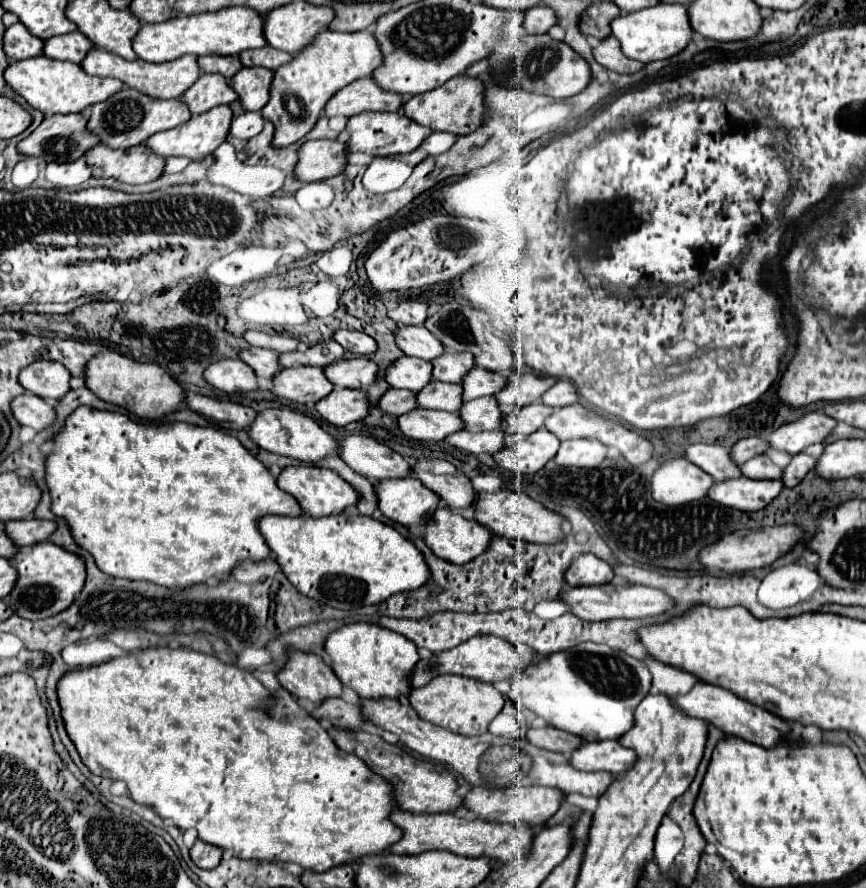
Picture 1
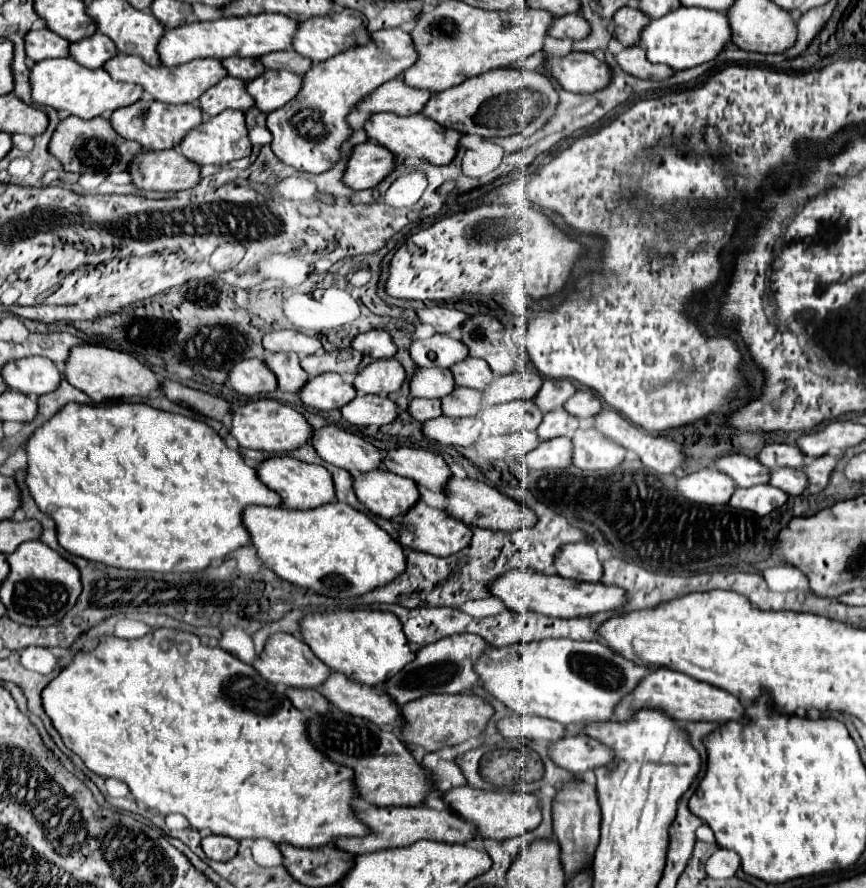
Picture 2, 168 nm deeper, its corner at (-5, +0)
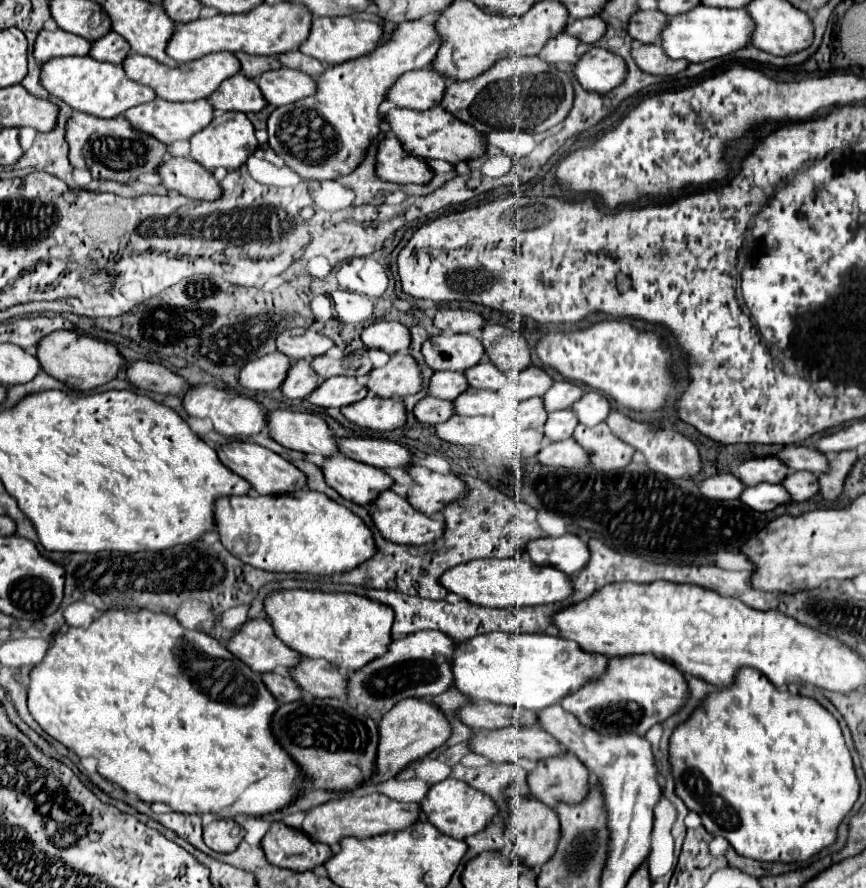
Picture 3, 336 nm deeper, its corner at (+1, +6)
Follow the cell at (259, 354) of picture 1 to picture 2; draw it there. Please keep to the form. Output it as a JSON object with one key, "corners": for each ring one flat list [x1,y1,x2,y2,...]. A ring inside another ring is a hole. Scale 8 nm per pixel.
{"corners":[[272,354,270,358,266,358,266,364,270,366,270,370,274,370,276,378,278,378,278,388,284,392,294,392,298,394,302,390,302,386,308,382,308,374,306,370,302,370,298,356,296,354]]}

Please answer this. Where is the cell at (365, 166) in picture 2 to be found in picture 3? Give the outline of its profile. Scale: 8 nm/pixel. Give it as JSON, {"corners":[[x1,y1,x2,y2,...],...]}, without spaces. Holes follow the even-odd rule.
{"corners":[[386,136,376,150,376,176,384,182,424,184,432,172,424,160,408,156,394,136]]}

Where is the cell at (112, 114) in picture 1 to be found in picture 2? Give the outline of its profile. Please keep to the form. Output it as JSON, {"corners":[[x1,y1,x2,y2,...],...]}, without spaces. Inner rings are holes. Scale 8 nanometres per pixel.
{"corners":[[138,100,134,106,126,106,116,110,110,116,110,122,114,124,114,130,126,138,136,140,144,146,144,150,168,150,176,148,182,138,196,126,200,126,204,120,204,112,198,104,162,104,156,100]]}

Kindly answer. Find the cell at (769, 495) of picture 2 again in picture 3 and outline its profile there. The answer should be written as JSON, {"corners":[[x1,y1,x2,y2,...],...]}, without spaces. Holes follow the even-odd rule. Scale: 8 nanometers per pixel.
{"corners":[[756,484,756,486,748,486,744,488,744,492,740,494,740,500,750,506,752,510,758,512,768,512,774,510,778,504,784,504,786,500,790,500,788,492,784,492,782,484]]}

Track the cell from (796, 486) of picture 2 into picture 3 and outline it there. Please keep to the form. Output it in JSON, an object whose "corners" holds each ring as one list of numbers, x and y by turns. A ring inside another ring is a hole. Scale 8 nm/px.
{"corners":[[812,472,788,474,780,484,786,488,786,492,790,494,790,498,794,502,804,502,804,500,812,498,814,494,818,494,816,474,812,474]]}

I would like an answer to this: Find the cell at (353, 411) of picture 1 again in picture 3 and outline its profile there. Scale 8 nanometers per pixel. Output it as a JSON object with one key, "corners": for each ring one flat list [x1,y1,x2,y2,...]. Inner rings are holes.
{"corners":[[366,396,364,400,340,408,340,412,350,422,372,430,394,430,406,422,406,410,400,398]]}

